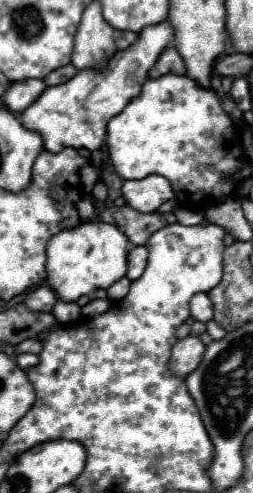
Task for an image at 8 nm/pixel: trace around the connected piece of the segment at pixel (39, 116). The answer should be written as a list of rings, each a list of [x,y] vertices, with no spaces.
[[[168,21],[146,27],[138,41],[126,51],[118,51],[102,71],[78,71],[70,81],[46,87],[44,93],[20,113],[20,121],[30,131],[36,131],[44,139],[46,151],[62,151],[64,147],[86,147],[98,151],[106,141],[108,119],[118,115],[130,99],[134,99],[148,79],[148,71],[156,63],[158,55],[172,41],[174,29]]]

